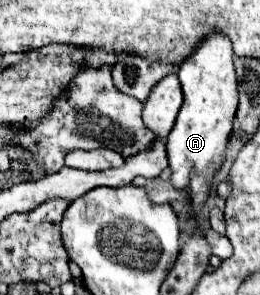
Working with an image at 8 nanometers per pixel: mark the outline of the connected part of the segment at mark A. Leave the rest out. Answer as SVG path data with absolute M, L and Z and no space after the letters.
M211 31L207 37L203 37L199 41L199 47L195 47L195 51L179 65L179 73L177 73L181 87L183 87L183 107L177 115L175 127L171 129L171 133L167 137L167 155L169 155L169 167L173 171L171 181L175 183L175 187L191 187L191 201L193 201L195 211L207 199L211 181L223 163L225 147L227 147L229 135L233 131L233 119L235 119L235 111L237 111L237 103L239 103L239 91L237 91L239 81L235 75L233 57L235 57L233 47L231 47L231 41L227 39L227 35L221 31Z

